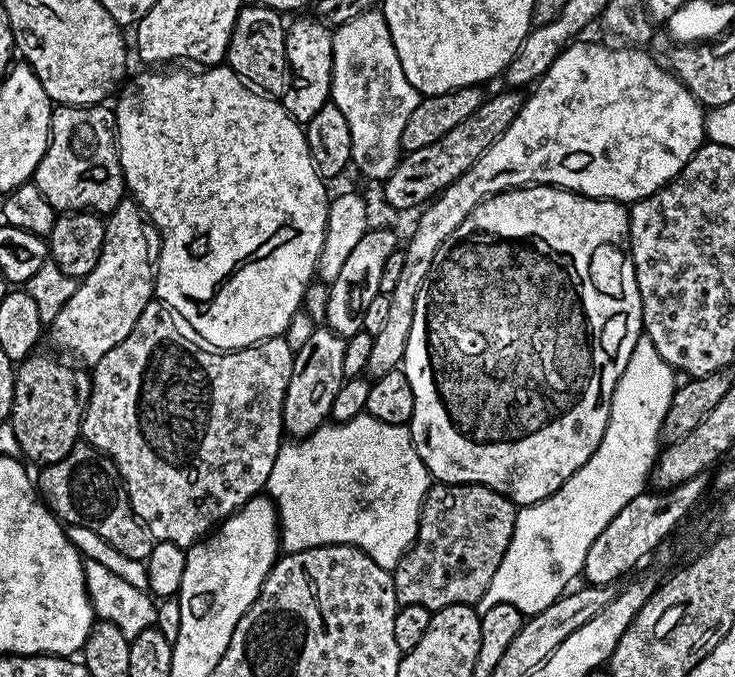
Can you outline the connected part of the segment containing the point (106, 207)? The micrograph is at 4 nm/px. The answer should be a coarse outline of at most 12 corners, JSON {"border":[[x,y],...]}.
{"border":[[59,105],[34,183],[57,213],[126,196],[113,109]]}

